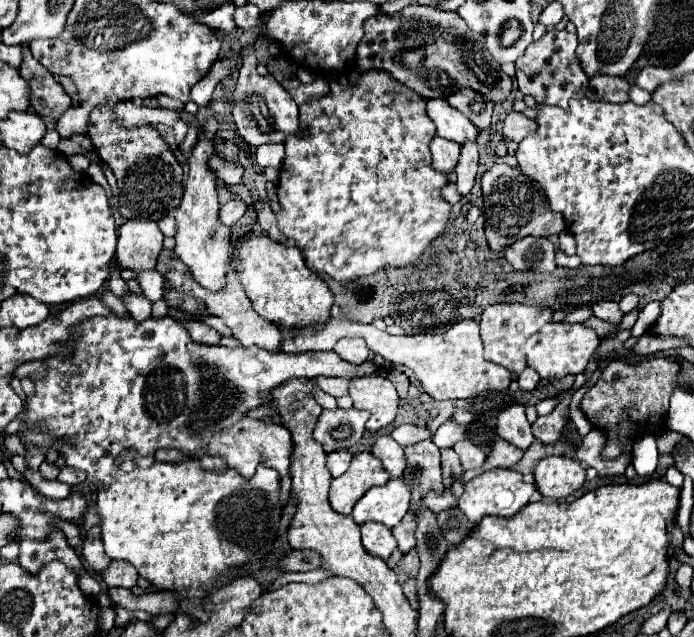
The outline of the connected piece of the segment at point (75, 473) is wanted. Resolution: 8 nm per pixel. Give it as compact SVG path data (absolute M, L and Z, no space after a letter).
M62 467L60 475L58 475L58 481L66 483L66 485L70 485L70 487L76 487L76 485L84 483L84 479L86 479L86 475L84 475L82 471L78 471L78 469L70 469L70 467Z

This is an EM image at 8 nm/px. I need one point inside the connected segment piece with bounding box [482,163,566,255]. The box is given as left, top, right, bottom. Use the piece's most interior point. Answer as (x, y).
(513, 210)

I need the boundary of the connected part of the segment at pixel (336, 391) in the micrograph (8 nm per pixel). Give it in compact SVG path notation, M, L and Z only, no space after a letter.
M318 377L316 383L318 383L318 387L322 391L326 391L332 397L348 395L348 379L342 379L342 377Z

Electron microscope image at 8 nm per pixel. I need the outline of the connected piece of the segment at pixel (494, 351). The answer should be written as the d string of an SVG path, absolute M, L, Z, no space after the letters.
M498 303L498 305L486 307L486 311L482 313L482 321L480 321L484 357L492 363L506 367L512 373L520 373L524 367L530 366L528 365L530 335L540 331L544 323L550 323L550 319L552 319L552 311L544 307L532 307L532 305L520 305L520 303L512 303L512 305Z

